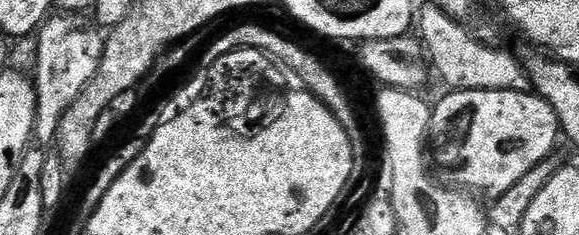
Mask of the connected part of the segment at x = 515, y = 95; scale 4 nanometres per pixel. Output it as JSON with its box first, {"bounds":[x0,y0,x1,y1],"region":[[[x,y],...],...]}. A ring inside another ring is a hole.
{"bounds":[431,89,561,199],"region":[[[456,89],[444,92],[444,94],[439,102],[434,102],[431,110],[431,118],[435,121],[436,127],[446,127],[451,121],[451,117],[455,117],[455,113],[459,113],[459,109],[464,109],[466,105],[475,105],[475,125],[471,125],[469,140],[465,142],[465,147],[461,147],[459,158],[463,160],[462,171],[465,179],[472,187],[480,185],[491,196],[491,199],[499,198],[502,193],[509,191],[509,187],[513,187],[513,183],[517,183],[517,179],[521,179],[521,175],[531,171],[540,162],[548,160],[552,156],[551,152],[554,151],[559,137],[561,141],[559,119],[553,111],[553,107],[544,97],[539,96],[534,91],[517,89],[510,89],[509,91],[497,91],[496,89],[469,91],[468,89]]]}

